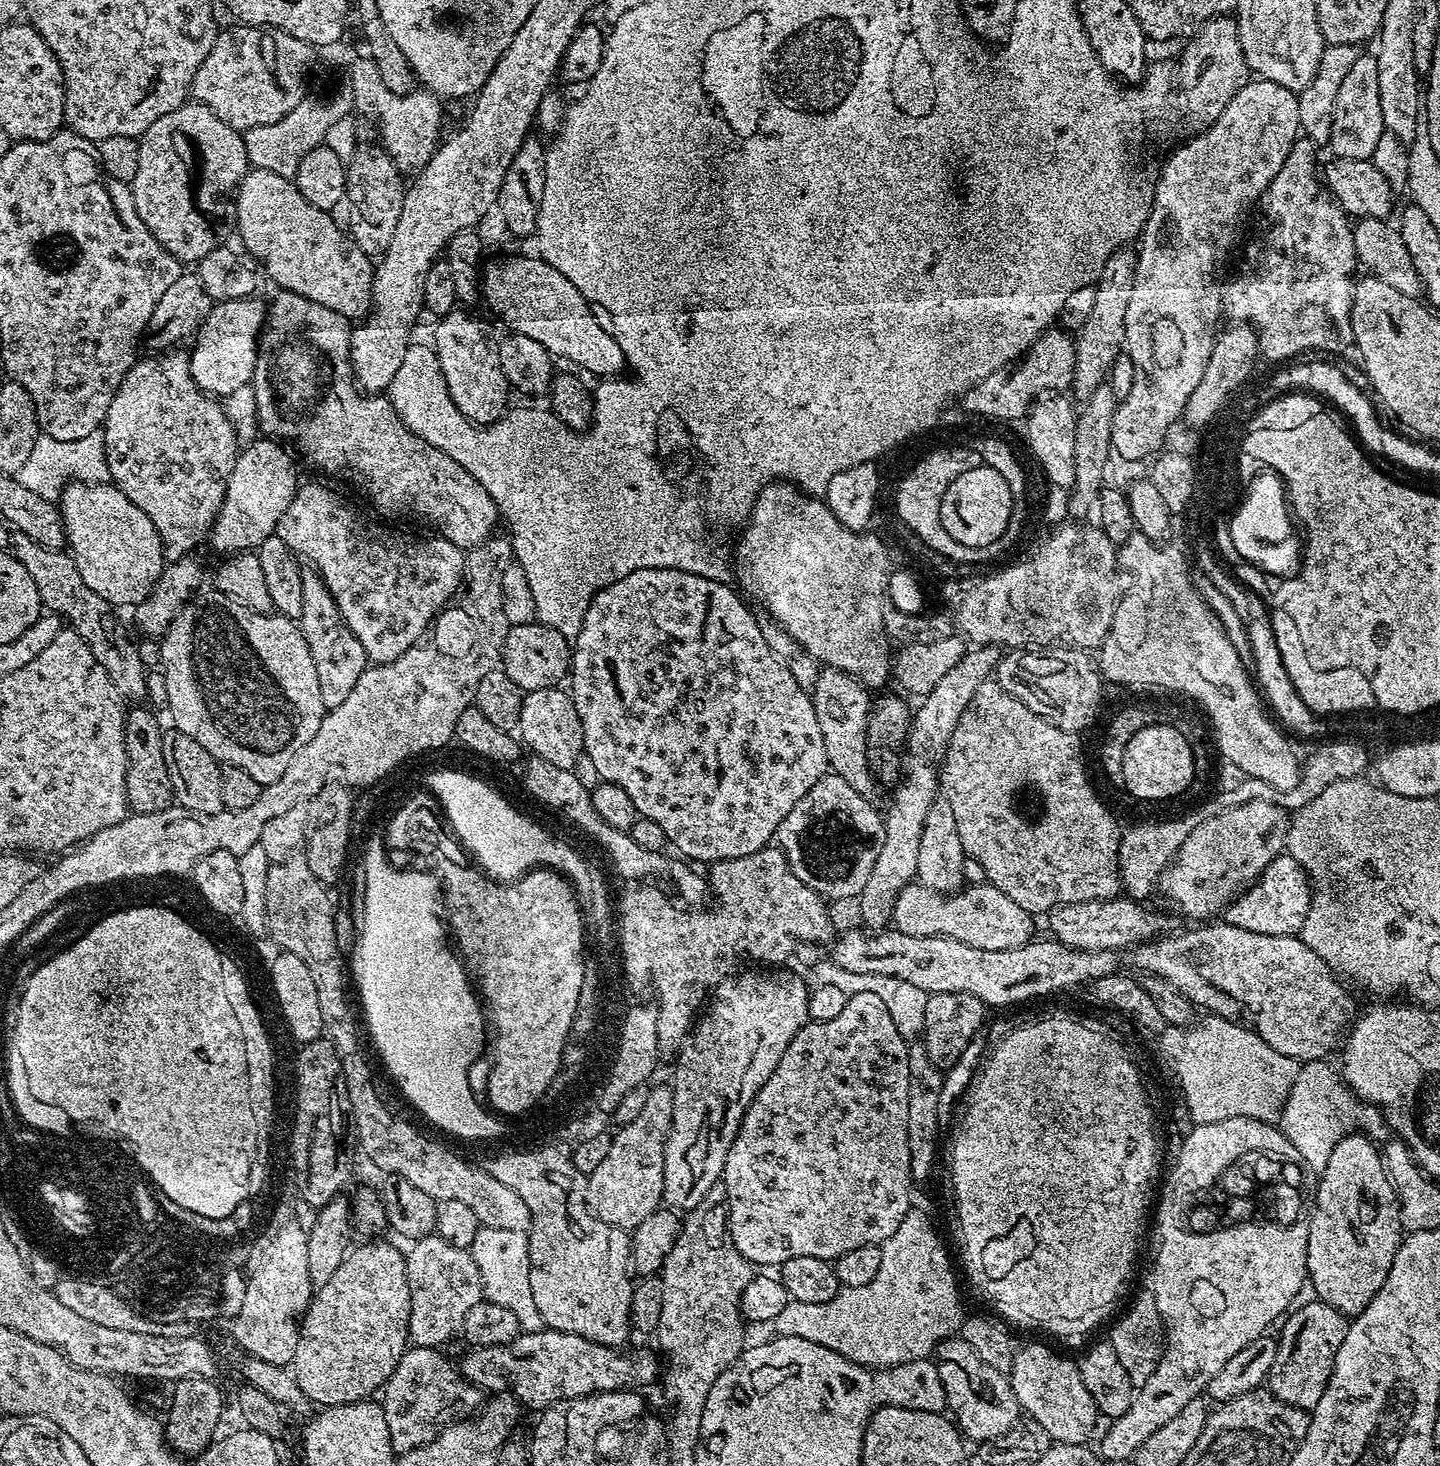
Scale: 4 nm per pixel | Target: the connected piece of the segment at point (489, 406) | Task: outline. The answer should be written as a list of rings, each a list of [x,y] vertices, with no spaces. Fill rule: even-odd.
[[[468,310],[448,312],[436,324],[436,357],[446,378],[446,390],[450,398],[462,410],[467,420],[481,426],[495,424],[509,411],[510,385],[502,370],[500,344],[484,333],[484,324]]]

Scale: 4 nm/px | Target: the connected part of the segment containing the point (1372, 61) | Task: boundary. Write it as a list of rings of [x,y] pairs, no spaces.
[[[1361,54],[1350,66],[1346,79],[1338,90],[1338,102],[1334,102],[1334,118],[1330,126],[1328,144],[1336,158],[1371,160],[1378,138],[1384,133],[1382,102],[1378,102],[1378,62],[1375,55]]]

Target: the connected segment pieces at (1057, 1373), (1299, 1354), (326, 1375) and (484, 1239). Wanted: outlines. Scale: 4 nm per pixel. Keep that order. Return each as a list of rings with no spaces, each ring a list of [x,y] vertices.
[[[1028,1344],[1017,1351],[1010,1379],[1021,1409],[1036,1420],[1046,1434],[1050,1434],[1052,1441],[1087,1445],[1093,1439],[1092,1431],[1098,1415],[1096,1403],[1090,1398],[1090,1390],[1086,1390],[1079,1367],[1073,1361],[1071,1364],[1063,1360],[1044,1344]]]
[[[1312,1298],[1309,1304],[1298,1308],[1287,1313],[1284,1329],[1278,1333],[1277,1354],[1270,1367],[1266,1388],[1290,1406],[1311,1410],[1318,1406],[1330,1382],[1336,1355],[1346,1338],[1350,1320],[1319,1298]]]
[[[364,1242],[361,1248],[353,1247],[348,1252],[341,1265],[334,1271],[333,1277],[313,1295],[312,1305],[308,1307],[308,1313],[299,1327],[300,1337],[298,1338],[298,1350],[294,1354],[290,1368],[296,1371],[296,1384],[300,1387],[300,1392],[308,1400],[320,1404],[316,1406],[331,1406],[334,1404],[356,1404],[359,1400],[367,1400],[373,1394],[372,1391],[383,1389],[388,1382],[388,1377],[398,1366],[398,1362],[403,1358],[406,1349],[409,1347],[408,1323],[410,1322],[410,1286],[408,1285],[408,1275],[404,1265],[406,1256],[403,1251],[399,1252],[392,1244],[376,1244],[380,1242]]]
[[[480,1227],[478,1234],[474,1234],[474,1242],[470,1251],[478,1266],[478,1274],[484,1283],[485,1293],[494,1298],[496,1303],[511,1310],[520,1319],[521,1325],[536,1326],[541,1323],[541,1318],[534,1306],[534,1298],[530,1290],[528,1233],[524,1230],[519,1232],[515,1227]]]

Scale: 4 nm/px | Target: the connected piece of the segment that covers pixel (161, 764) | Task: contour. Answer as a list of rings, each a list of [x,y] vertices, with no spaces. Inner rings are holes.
[[[132,706],[127,709],[126,722],[126,798],[128,807],[135,814],[154,814],[173,807],[174,793],[170,782],[170,770],[166,770],[166,754],[162,754],[162,738],[165,729],[148,706]]]

